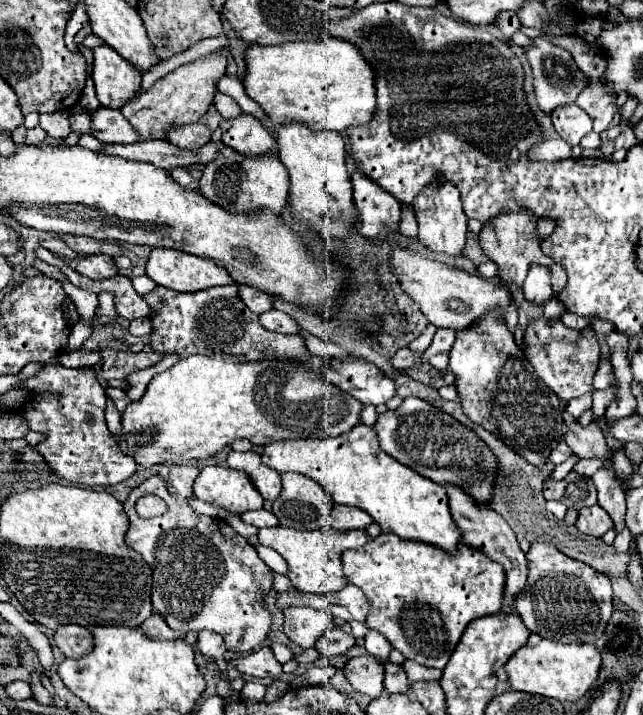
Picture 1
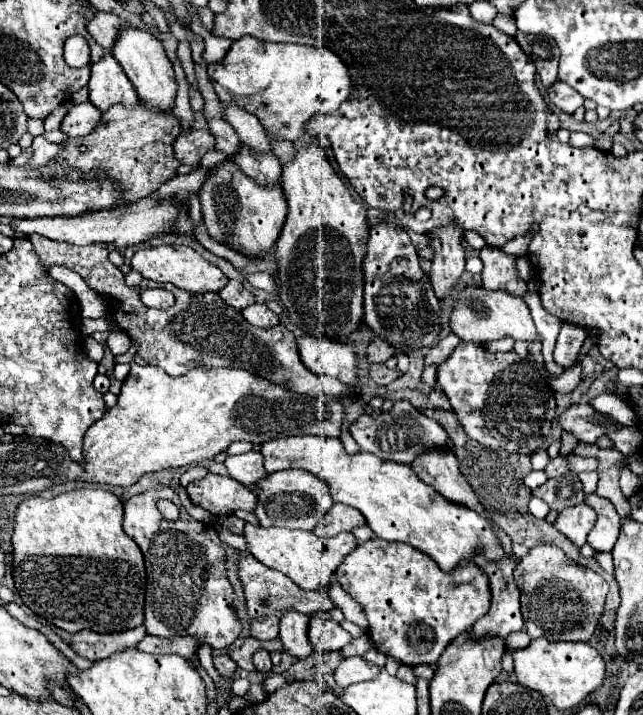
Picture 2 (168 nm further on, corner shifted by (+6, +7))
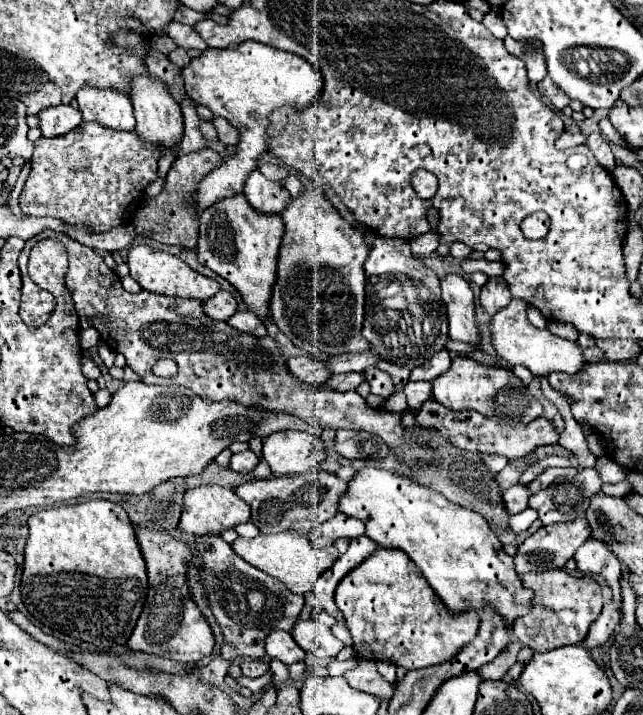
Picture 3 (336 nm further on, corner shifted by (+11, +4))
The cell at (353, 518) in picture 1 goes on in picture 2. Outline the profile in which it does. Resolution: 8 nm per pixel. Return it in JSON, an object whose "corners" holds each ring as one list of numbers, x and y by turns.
{"corners":[[334,503,332,509,316,525,314,533,318,537,326,539,326,537,334,537,334,535,338,535,342,531,352,531,354,527,360,527,364,523,366,523,366,519,362,517,362,513,358,513,358,509,350,509,346,505]]}

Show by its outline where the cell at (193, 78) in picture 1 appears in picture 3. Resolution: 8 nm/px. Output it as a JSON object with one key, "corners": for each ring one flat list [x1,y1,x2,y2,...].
{"corners":[[83,122,69,134,39,138,33,150,31,174,19,198,23,214,53,216,69,224,91,224,93,232,107,232,127,224,145,200,145,188,157,180,161,150,131,130,113,130,97,122]]}

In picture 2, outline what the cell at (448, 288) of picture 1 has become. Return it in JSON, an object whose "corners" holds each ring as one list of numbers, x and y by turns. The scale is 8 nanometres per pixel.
{"corners":[[460,287,458,301,452,309,452,329,468,343,484,343,492,339,510,337,514,341,540,341,530,311,522,297,512,297,504,291,488,291,484,287]]}

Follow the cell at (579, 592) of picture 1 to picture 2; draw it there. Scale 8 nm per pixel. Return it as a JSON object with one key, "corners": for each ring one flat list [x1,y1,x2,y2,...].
{"corners":[[540,545,530,549,530,553,520,559,520,563,514,569,514,579,520,589,524,627,530,639,546,637,548,641,588,641,594,635,598,627,598,619,604,613,604,603,608,593,608,583,598,573,568,559,554,545]]}

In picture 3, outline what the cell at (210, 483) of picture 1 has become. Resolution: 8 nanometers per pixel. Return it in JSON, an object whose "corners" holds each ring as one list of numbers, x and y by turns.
{"corners":[[209,484,209,486,195,486,189,488,183,496,183,512,179,528,189,534,207,534,207,532,221,532,225,528,233,528,241,522,249,522,251,510,249,506,231,490,225,486]]}

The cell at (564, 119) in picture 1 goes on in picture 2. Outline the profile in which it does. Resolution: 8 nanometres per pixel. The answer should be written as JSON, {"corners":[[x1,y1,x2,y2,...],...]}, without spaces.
{"corners":[[556,81,554,85,550,85,548,97,558,109,562,109,566,113,574,113,584,103,582,95,578,91,574,91,572,87,568,87,566,83,562,83,562,81]]}

